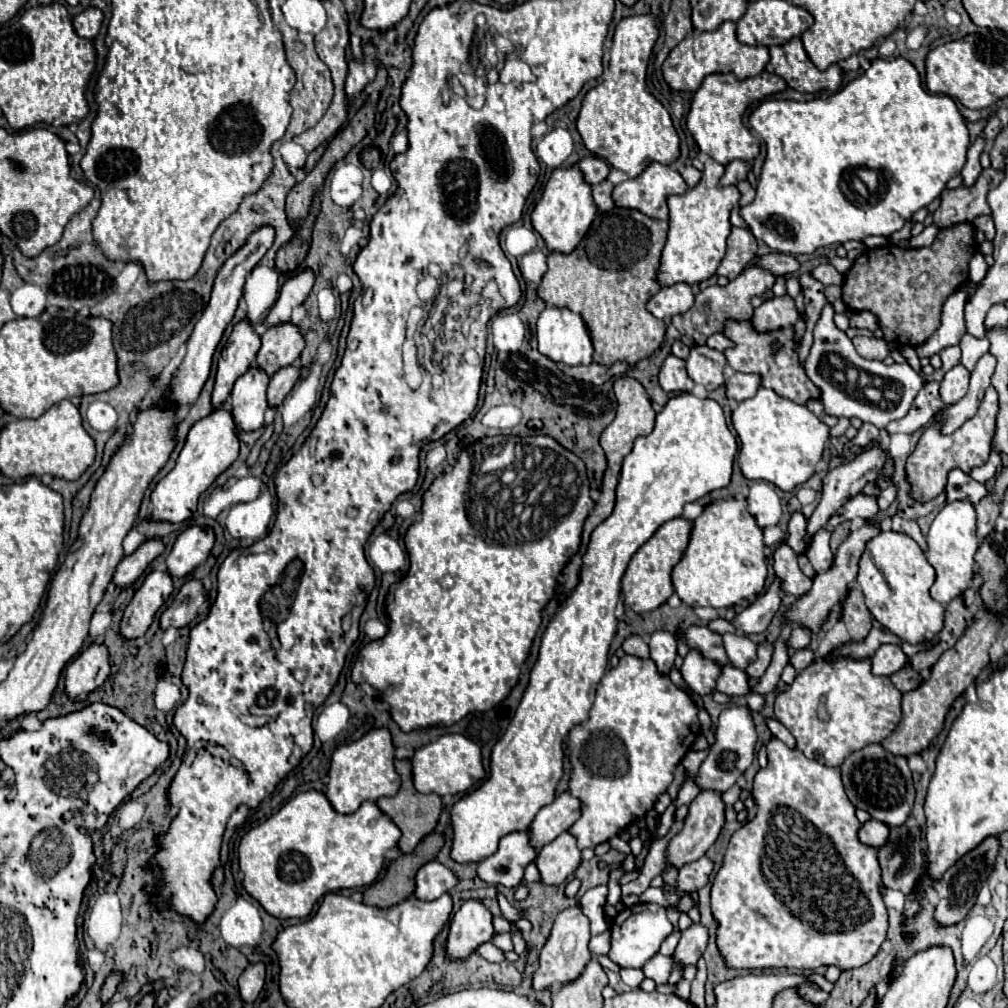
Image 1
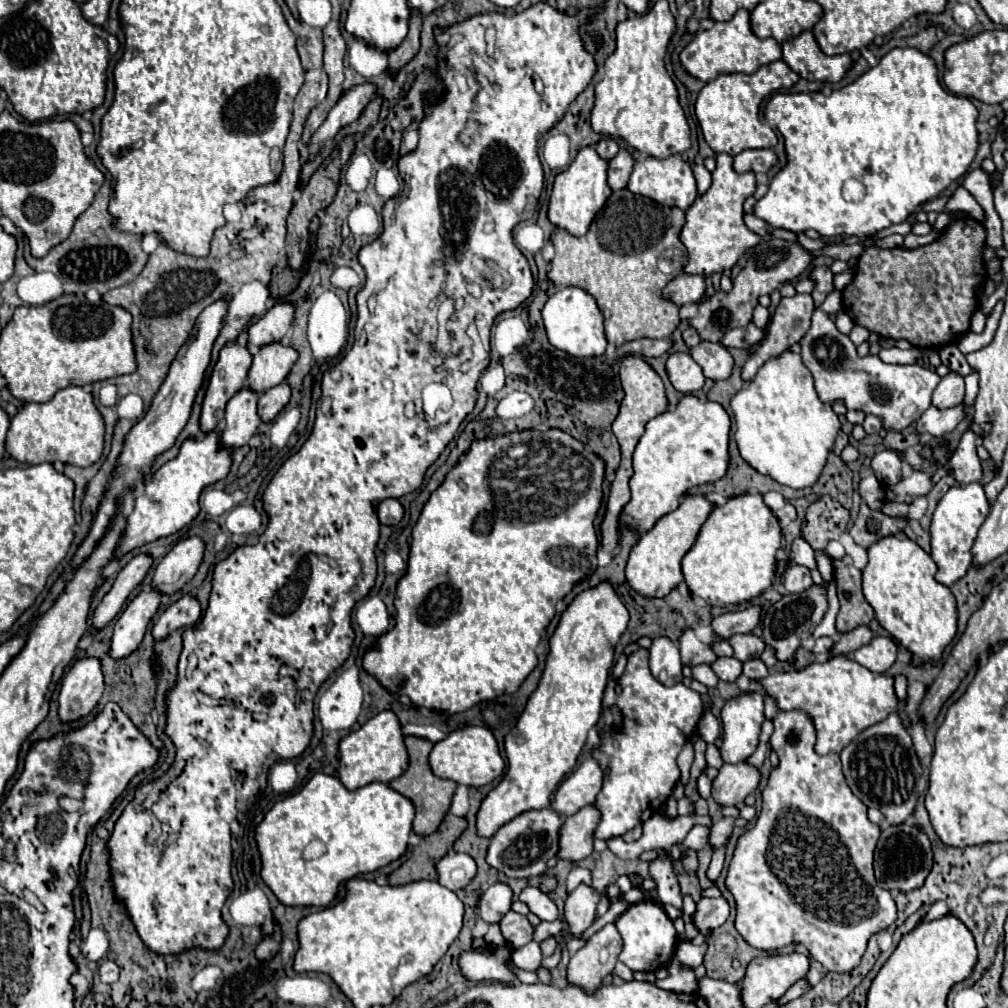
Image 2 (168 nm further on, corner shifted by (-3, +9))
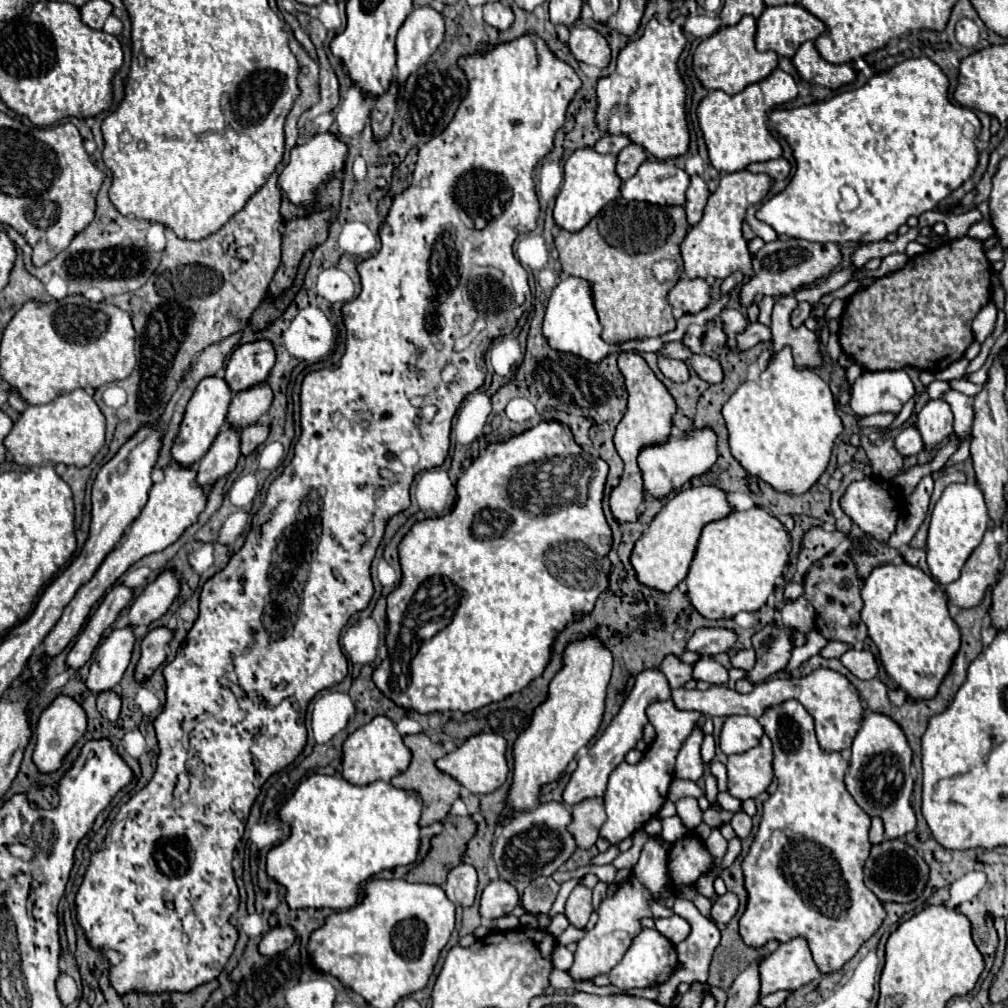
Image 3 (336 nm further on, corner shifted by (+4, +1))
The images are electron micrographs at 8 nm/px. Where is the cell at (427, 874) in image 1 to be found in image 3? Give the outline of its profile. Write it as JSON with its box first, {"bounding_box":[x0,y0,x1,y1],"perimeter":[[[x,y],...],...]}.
{"bounding_box":[443,864,477,907],"perimeter":[[[459,864],[447,874],[447,882],[443,886],[447,898],[455,905],[469,907],[474,903],[477,894],[477,872],[469,864]]]}

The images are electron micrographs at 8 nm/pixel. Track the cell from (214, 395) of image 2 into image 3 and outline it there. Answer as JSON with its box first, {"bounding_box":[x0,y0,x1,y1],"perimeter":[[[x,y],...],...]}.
{"bounding_box":[171,376,233,466],"perimeter":[[[207,376],[207,378],[203,378],[199,382],[193,398],[187,404],[185,418],[181,422],[181,434],[183,436],[177,436],[177,440],[173,444],[173,450],[171,450],[175,462],[179,462],[183,466],[193,466],[209,450],[209,446],[213,444],[215,436],[219,434],[219,430],[221,430],[221,426],[225,422],[231,396],[233,396],[233,392],[229,388],[229,384],[225,382],[225,378]]]}

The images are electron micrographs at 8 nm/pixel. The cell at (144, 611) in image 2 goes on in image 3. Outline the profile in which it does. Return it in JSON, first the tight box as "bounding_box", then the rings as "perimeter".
{"bounding_box":[87,624,135,692],"perimeter":[[[127,624],[125,628],[115,628],[95,652],[87,678],[87,688],[93,692],[103,692],[119,684],[129,666],[133,644],[135,634],[131,624]]]}

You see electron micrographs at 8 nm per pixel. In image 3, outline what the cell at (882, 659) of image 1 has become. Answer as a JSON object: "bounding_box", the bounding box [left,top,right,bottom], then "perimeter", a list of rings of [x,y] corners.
{"bounding_box":[841,648,877,680],"perimeter":[[[849,648],[843,656],[841,656],[841,662],[845,664],[845,668],[849,668],[851,674],[855,674],[857,678],[861,680],[871,680],[877,676],[877,660],[875,656],[869,652],[869,650],[855,650],[855,648]]]}

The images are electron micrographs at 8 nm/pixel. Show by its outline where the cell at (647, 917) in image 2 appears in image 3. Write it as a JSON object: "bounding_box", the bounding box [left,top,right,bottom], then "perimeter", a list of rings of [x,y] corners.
{"bounding_box":[609,928,677,988],"perimeter":[[[641,928],[641,932],[633,938],[629,950],[625,952],[623,960],[609,972],[609,980],[617,988],[649,988],[665,982],[675,972],[675,968],[677,968],[675,944],[655,928]]]}

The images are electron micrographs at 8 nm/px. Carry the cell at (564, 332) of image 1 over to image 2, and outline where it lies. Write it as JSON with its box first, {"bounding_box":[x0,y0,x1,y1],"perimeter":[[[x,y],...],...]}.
{"bounding_box":[542,286,606,358],"perimeter":[[[564,286],[560,288],[542,310],[546,334],[552,346],[564,350],[572,356],[588,358],[588,356],[602,356],[606,350],[606,336],[604,336],[604,316],[596,304],[596,300],[578,286]]]}

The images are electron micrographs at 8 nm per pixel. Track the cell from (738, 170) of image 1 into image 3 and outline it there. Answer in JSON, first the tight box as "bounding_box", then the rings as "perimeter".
{"bounding_box":[747,158,789,180],"perimeter":[[[775,158],[775,160],[767,160],[767,162],[753,162],[747,166],[749,172],[763,172],[773,180],[785,180],[789,176],[789,162],[785,158]]]}

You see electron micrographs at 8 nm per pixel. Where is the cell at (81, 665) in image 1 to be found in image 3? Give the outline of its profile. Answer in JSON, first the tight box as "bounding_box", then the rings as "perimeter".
{"bounding_box":[33,694,87,772],"perimeter":[[[67,694],[57,696],[41,714],[39,722],[37,722],[37,746],[33,752],[33,762],[37,764],[37,768],[41,772],[53,772],[61,766],[63,756],[75,746],[75,742],[83,736],[87,728],[87,714],[83,710],[83,706]]]}

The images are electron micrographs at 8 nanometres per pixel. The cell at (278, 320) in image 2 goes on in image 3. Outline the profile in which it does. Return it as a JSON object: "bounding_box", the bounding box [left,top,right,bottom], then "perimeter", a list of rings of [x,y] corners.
{"bounding_box":[225,340,275,392],"perimeter":[[[271,340],[245,342],[235,348],[227,368],[225,380],[233,392],[241,392],[263,382],[275,364],[275,346]]]}

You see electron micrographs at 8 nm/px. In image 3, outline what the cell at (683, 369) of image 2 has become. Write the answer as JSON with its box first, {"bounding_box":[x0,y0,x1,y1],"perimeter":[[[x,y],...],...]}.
{"bounding_box":[659,356,689,382],"perimeter":[[[659,356],[659,368],[661,368],[663,376],[669,378],[671,382],[687,382],[689,380],[689,368],[683,360],[671,360],[671,358]]]}

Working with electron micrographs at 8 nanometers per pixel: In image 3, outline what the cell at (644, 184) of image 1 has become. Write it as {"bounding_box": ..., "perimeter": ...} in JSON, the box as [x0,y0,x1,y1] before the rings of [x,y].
{"bounding_box":[621,160,689,206],"perimeter":[[[645,160],[637,174],[621,186],[625,200],[639,200],[659,206],[685,206],[685,190],[689,188],[689,174],[673,164],[659,160]]]}

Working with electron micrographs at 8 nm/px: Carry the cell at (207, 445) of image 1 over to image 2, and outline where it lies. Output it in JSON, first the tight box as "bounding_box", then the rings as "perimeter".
{"bounding_box":[114,432,230,558],"perimeter":[[[208,432],[202,440],[186,440],[180,446],[180,452],[174,460],[168,460],[158,472],[152,474],[144,488],[144,496],[136,498],[134,512],[126,518],[126,526],[122,530],[122,542],[114,552],[114,558],[124,556],[148,542],[166,538],[174,532],[180,532],[184,526],[188,526],[200,512],[198,500],[206,486],[216,484],[218,480],[224,480],[230,472],[230,452],[220,450],[218,434]]]}

